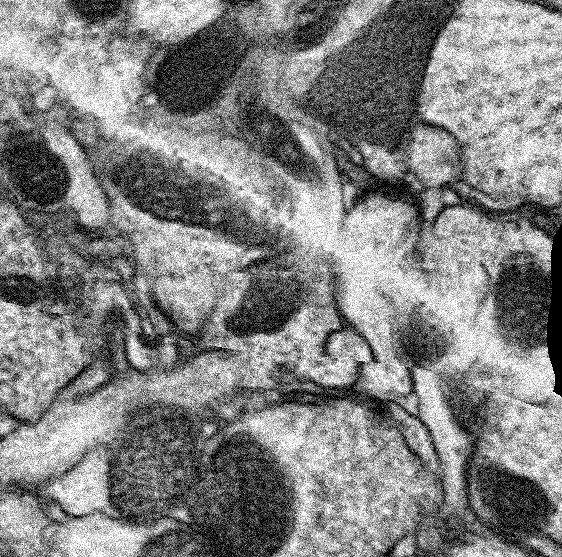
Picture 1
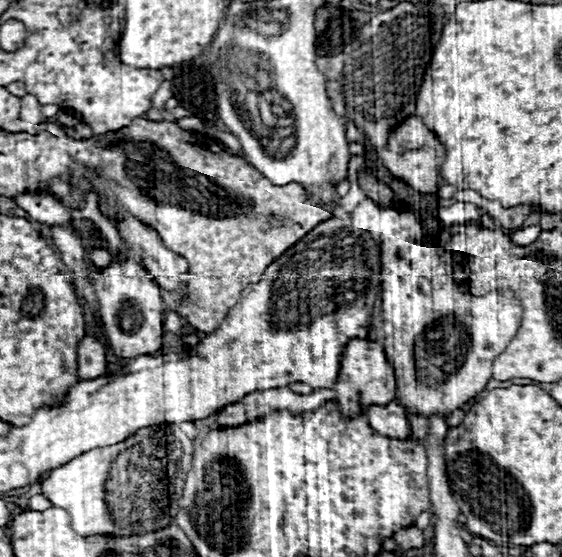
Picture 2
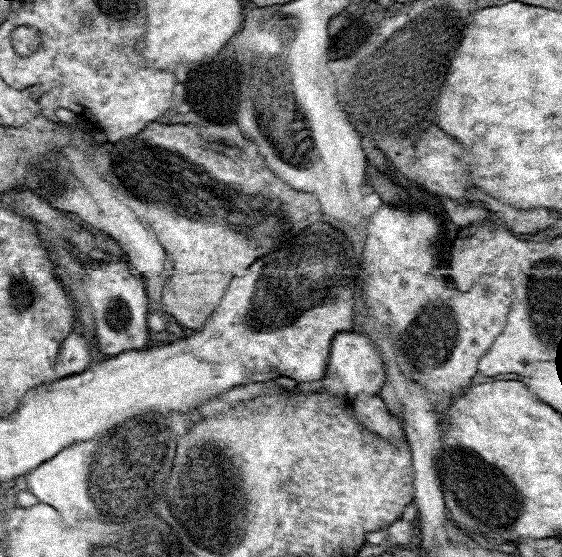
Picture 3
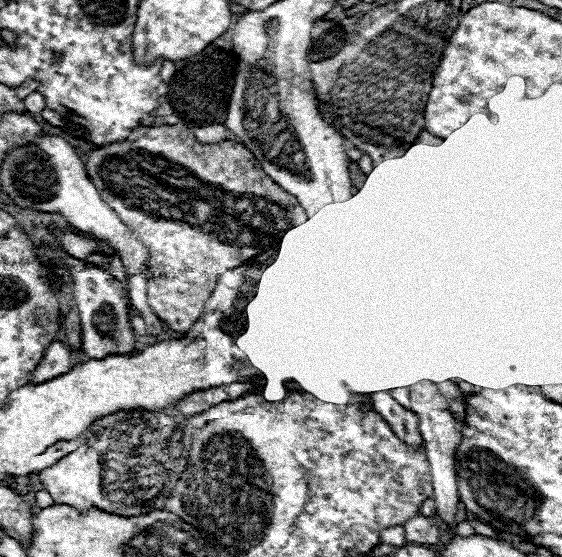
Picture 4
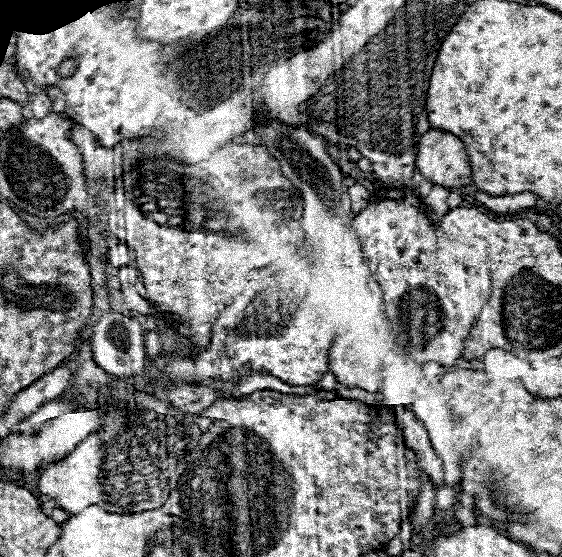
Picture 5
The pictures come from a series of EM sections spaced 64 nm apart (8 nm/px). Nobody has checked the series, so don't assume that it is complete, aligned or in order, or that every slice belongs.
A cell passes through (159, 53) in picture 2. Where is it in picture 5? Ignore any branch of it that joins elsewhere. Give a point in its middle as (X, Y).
(191, 0)

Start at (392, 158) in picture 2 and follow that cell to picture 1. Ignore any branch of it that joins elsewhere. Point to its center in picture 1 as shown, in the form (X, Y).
(433, 154)

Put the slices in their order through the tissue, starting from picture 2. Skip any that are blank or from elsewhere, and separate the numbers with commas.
2, 3, 4, 1, 5

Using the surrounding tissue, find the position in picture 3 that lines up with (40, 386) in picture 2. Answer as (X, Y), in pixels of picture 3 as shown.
(25, 381)

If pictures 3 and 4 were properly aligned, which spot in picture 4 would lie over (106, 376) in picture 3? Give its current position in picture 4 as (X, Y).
(90, 378)

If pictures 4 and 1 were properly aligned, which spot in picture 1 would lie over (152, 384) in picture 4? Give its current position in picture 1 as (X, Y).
(194, 392)

